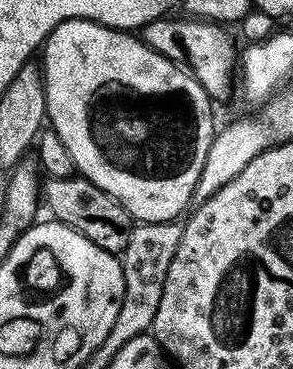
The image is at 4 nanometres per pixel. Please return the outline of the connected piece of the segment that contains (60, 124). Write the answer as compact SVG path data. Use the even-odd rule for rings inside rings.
M80 17L61 22L43 42L42 53L41 72L47 100L47 121L50 128L55 129L57 135L61 135L61 143L65 151L69 151L76 170L94 185L101 187L101 191L117 199L117 203L121 203L121 207L125 207L125 211L136 222L176 220L180 216L178 213L187 204L188 206L192 204L197 179L201 175L201 167L205 167L205 155L209 155L209 143L217 132L215 117L211 114L213 98L207 94L205 87L201 87L199 80L178 61L170 61L165 55L153 51L138 36L122 29L111 29L107 25L99 25L96 21L82 21Z

